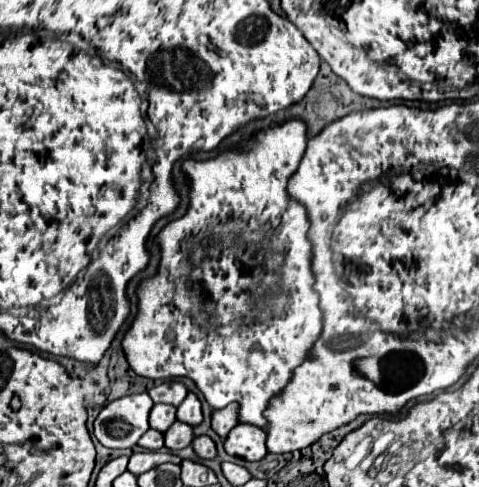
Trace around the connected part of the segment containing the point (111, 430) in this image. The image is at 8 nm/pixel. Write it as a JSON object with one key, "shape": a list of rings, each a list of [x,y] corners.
{"shape":[[[147,392],[117,398],[99,412],[93,424],[93,434],[105,448],[133,448],[139,442],[139,438],[149,430],[147,418],[151,408],[153,408],[153,402],[149,400]]]}

